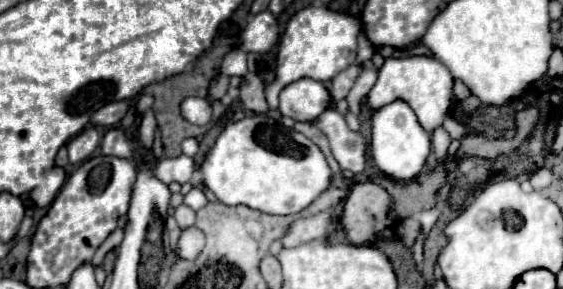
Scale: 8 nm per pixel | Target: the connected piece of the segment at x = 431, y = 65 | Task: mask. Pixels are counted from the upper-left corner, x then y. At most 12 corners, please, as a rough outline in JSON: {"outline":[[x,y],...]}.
{"outline":[[435,57],[385,59],[371,111],[403,99],[431,133],[455,109]]}

